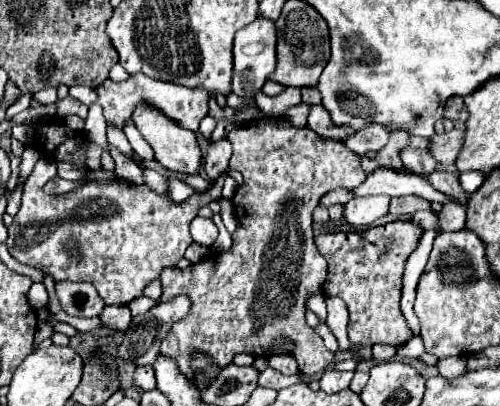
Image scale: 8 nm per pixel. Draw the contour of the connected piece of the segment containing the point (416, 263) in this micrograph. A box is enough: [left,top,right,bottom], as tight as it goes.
[401,230,437,334]

